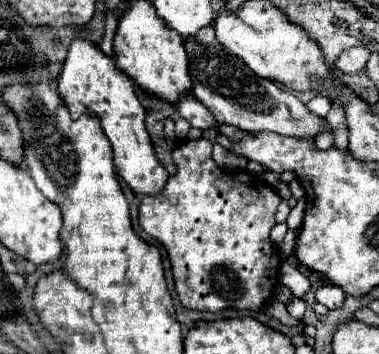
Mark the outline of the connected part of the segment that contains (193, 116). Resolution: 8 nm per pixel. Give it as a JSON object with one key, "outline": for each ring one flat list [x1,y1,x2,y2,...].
{"outline":[[186,95,180,103,178,103,178,113,192,125,192,127,198,127,202,131,206,129,212,129,216,125,216,119,210,115,210,111,198,103,192,95]]}

